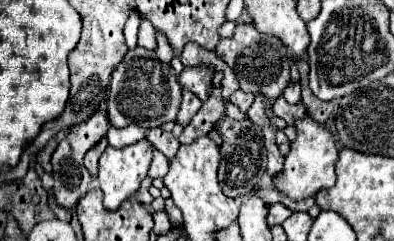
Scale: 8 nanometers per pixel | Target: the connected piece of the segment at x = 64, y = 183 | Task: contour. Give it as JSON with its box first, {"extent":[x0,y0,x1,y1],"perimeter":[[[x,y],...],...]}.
{"extent":[52,112,110,210],"perimeter":[[[106,112],[92,114],[90,120],[78,124],[78,126],[74,126],[74,128],[70,128],[70,136],[64,138],[64,140],[58,144],[56,152],[52,154],[52,166],[54,166],[54,188],[52,188],[52,192],[54,192],[54,200],[56,200],[62,208],[72,210],[72,208],[78,204],[78,200],[80,200],[86,192],[90,192],[90,182],[92,182],[94,178],[92,178],[92,174],[86,170],[82,158],[84,158],[84,154],[108,132],[108,128],[110,128],[110,122],[108,122],[108,118],[106,118]]]}

